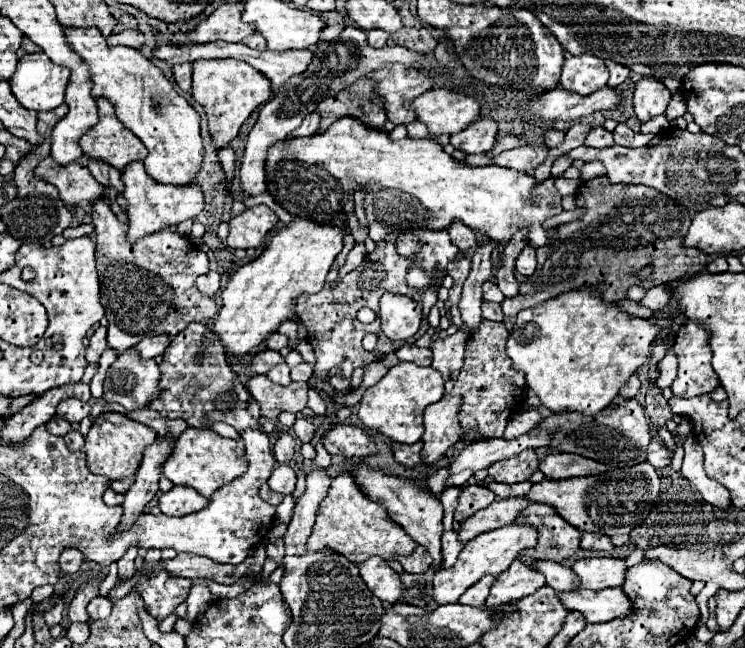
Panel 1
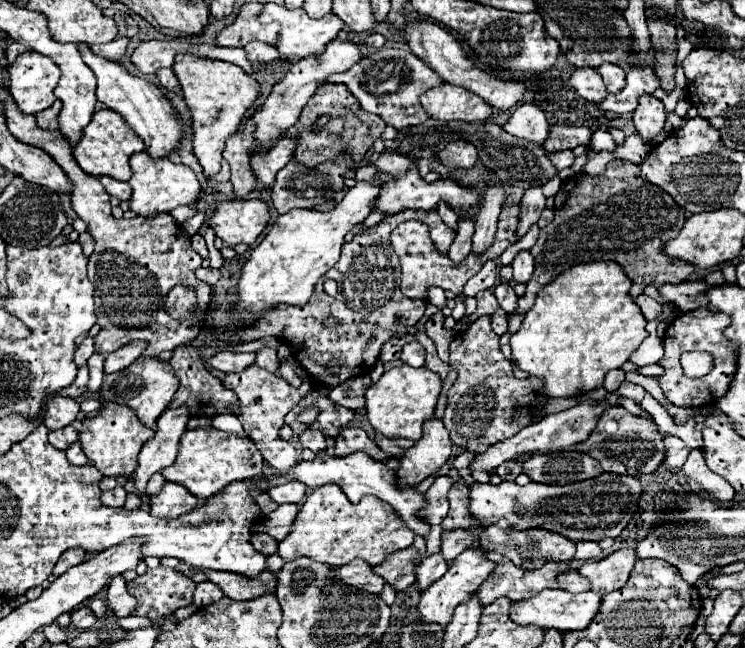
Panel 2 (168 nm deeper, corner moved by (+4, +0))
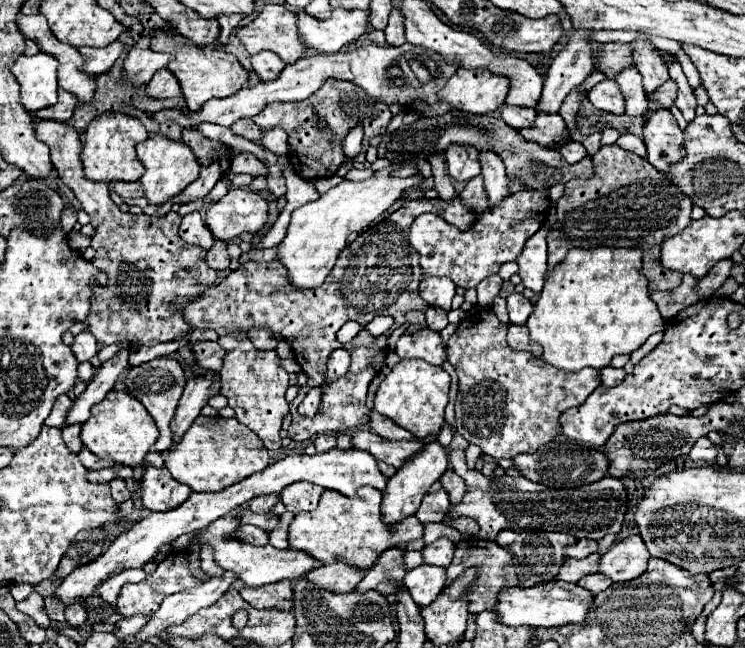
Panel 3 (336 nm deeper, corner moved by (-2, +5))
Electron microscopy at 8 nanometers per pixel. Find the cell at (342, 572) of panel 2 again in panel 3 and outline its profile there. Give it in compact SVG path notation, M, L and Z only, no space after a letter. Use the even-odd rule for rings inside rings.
M334 561L332 565L322 565L318 569L312 569L308 573L308 579L316 583L316 587L320 589L348 593L360 583L360 579L364 579L364 571L344 561Z

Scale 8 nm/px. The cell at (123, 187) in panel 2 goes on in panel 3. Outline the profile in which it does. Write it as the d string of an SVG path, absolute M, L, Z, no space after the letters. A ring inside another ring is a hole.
M116 181L116 183L112 183L112 189L114 189L122 199L126 199L126 197L134 199L134 197L142 197L142 195L144 195L140 181L132 181L132 183Z

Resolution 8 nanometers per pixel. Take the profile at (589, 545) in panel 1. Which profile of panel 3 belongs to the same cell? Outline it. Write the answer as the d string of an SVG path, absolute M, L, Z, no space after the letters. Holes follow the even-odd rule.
M580 539L574 547L568 547L568 551L564 555L580 559L580 557L588 557L588 555L592 555L596 551L598 551L598 543L594 539Z

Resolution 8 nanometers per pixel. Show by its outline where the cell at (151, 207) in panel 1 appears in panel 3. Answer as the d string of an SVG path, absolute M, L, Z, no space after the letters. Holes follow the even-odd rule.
M156 135L156 137L150 137L148 141L138 143L136 153L140 163L146 167L146 173L142 175L140 183L144 185L144 197L148 199L150 205L160 205L174 199L200 175L200 163L196 155L192 155L192 149L182 141L170 141L162 135Z

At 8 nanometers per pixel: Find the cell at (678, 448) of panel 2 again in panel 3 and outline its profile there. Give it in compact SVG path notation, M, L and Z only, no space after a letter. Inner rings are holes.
M700 437L700 439L692 445L688 457L690 457L692 461L708 461L708 463L714 463L714 461L716 461L716 449L714 449L714 445L712 445L706 437Z

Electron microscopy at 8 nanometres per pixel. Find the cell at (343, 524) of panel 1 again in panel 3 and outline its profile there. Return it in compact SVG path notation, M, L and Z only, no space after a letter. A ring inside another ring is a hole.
M362 487L356 497L346 497L332 489L324 489L320 503L314 511L300 511L294 515L288 527L288 541L292 549L308 551L320 563L334 563L344 559L354 567L370 569L382 551L390 547L400 547L406 541L422 539L422 523L416 515L410 515L396 523L394 527L386 527L380 513L382 493L374 487Z

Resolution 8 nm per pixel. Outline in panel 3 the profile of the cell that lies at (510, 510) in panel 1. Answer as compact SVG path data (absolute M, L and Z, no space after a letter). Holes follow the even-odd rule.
M440 537L436 539L434 543L426 545L422 549L422 555L424 555L424 563L430 563L430 565L440 565L440 567L448 567L450 561L452 561L452 555L456 551L456 545L446 539L446 537Z

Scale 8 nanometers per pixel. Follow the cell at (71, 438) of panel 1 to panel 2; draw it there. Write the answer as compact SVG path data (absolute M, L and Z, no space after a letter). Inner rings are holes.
M74 442L74 444L66 450L66 456L68 456L68 460L70 460L72 464L78 464L78 466L88 464L88 458L84 456L84 452L82 452L82 448L80 448L80 442Z

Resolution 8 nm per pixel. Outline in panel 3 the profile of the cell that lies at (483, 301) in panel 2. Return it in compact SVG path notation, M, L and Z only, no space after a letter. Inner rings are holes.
M496 297L494 303L492 303L492 311L496 313L496 317L502 321L502 323L508 323L508 311L506 311L506 301L504 297Z

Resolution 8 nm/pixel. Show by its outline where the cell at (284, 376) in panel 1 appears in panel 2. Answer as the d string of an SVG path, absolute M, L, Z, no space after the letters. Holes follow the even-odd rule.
M262 348L262 350L258 350L256 352L256 364L260 368L266 368L270 372L276 372L278 366L280 366L280 362L276 358L276 350L274 348Z

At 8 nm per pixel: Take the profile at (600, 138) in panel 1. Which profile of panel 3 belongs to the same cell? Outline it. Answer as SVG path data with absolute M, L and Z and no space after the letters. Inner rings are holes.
M538 113L536 117L536 123L528 129L522 129L520 131L526 139L532 139L544 147L552 147L554 143L558 143L560 139L566 139L570 129L566 127L564 119L558 115L558 113Z

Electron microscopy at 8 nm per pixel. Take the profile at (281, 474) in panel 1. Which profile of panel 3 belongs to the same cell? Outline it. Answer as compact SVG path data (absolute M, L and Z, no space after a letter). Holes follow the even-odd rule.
M298 481L294 485L288 485L282 489L280 497L282 503L290 513L300 513L300 511L312 511L318 505L318 499L322 495L322 487L308 483L308 481Z

